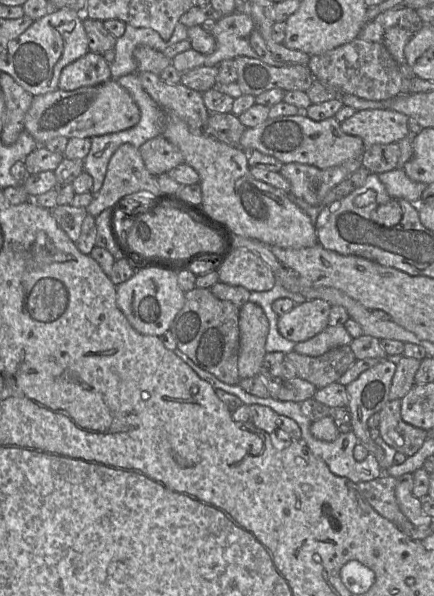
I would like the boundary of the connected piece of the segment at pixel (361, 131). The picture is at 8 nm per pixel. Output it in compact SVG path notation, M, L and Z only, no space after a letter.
M389 109L357 111L340 125L344 133L360 137L365 149L374 144L398 143L409 133L409 118Z

